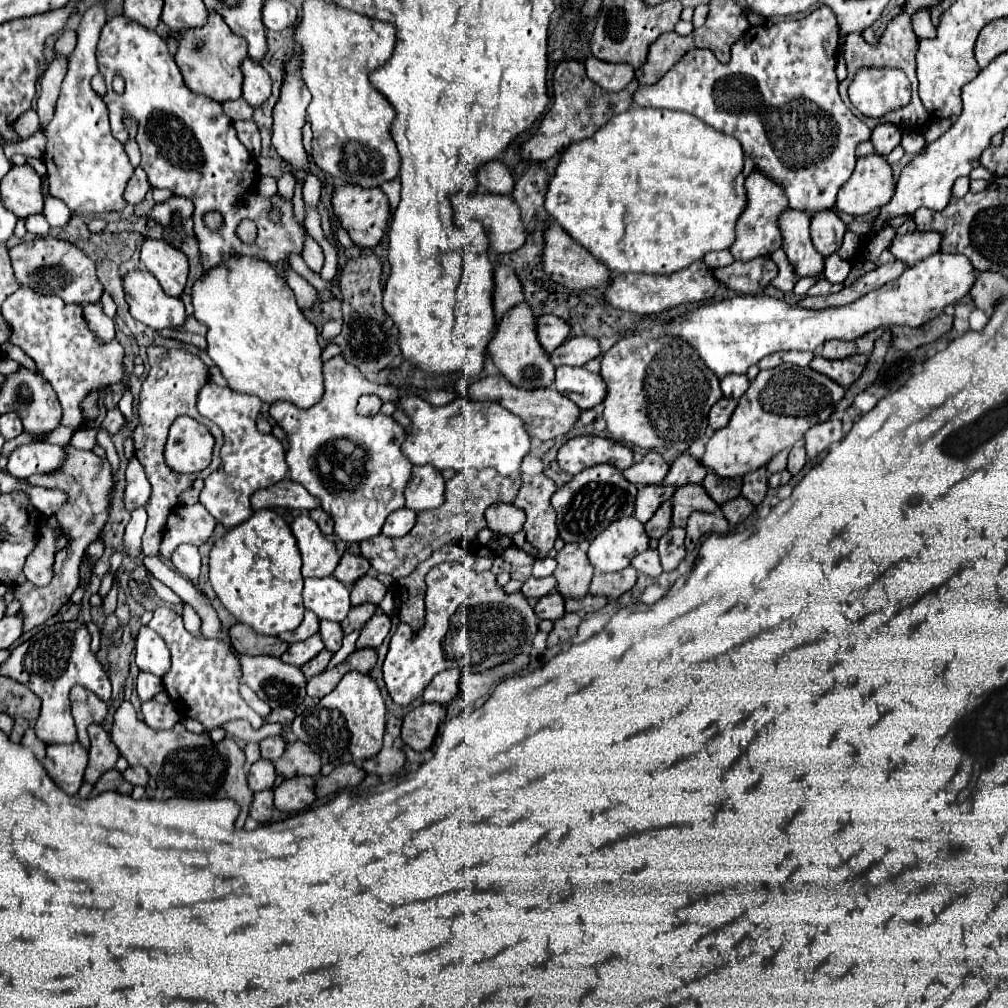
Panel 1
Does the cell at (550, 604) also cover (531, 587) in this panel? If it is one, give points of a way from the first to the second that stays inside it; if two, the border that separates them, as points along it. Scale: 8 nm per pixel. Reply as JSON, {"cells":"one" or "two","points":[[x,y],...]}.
{"cells":"two","points":[[533,603],[538,602],[539,599],[542,599],[543,597],[545,597],[545,595],[550,595],[551,591],[556,590]]}

